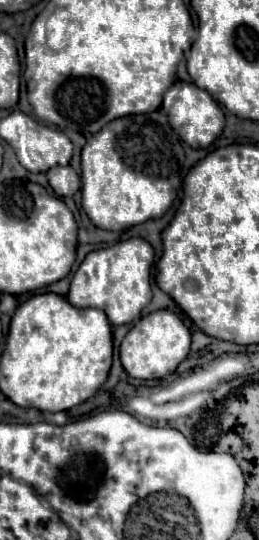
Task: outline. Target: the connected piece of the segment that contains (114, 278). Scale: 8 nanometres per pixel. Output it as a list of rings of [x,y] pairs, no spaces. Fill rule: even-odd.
[[[132,237],[120,243],[114,243],[106,249],[96,249],[86,255],[78,271],[72,277],[70,291],[66,299],[74,307],[96,307],[102,309],[112,325],[126,325],[140,317],[142,309],[152,299],[150,287],[150,267],[154,261],[154,249],[148,241]]]

